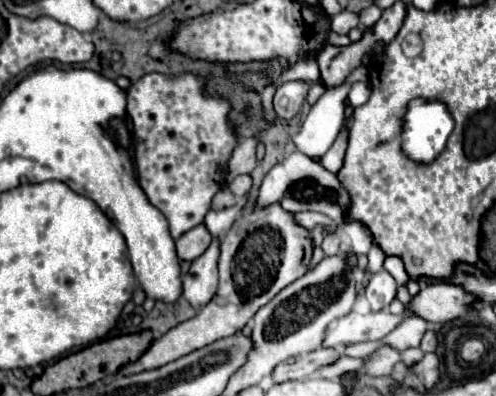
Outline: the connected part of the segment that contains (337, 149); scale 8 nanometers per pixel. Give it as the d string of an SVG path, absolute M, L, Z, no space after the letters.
M341 128L337 140L333 142L333 146L327 150L327 154L321 158L321 166L333 174L337 174L343 168L343 158L345 158L345 150L347 150L347 128Z

